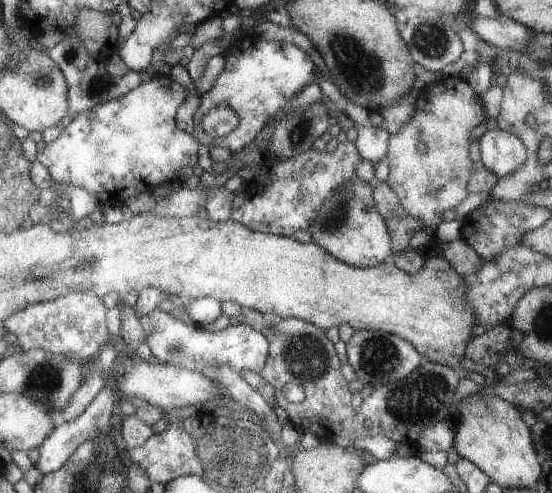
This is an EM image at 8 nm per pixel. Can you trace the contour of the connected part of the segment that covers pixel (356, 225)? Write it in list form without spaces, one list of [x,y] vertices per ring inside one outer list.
[[[355,177],[351,182],[339,186],[327,199],[315,216],[310,227],[313,240],[336,259],[361,268],[373,268],[391,260],[394,255],[391,247],[391,233],[387,220],[378,210],[375,201],[376,181],[364,181]]]

